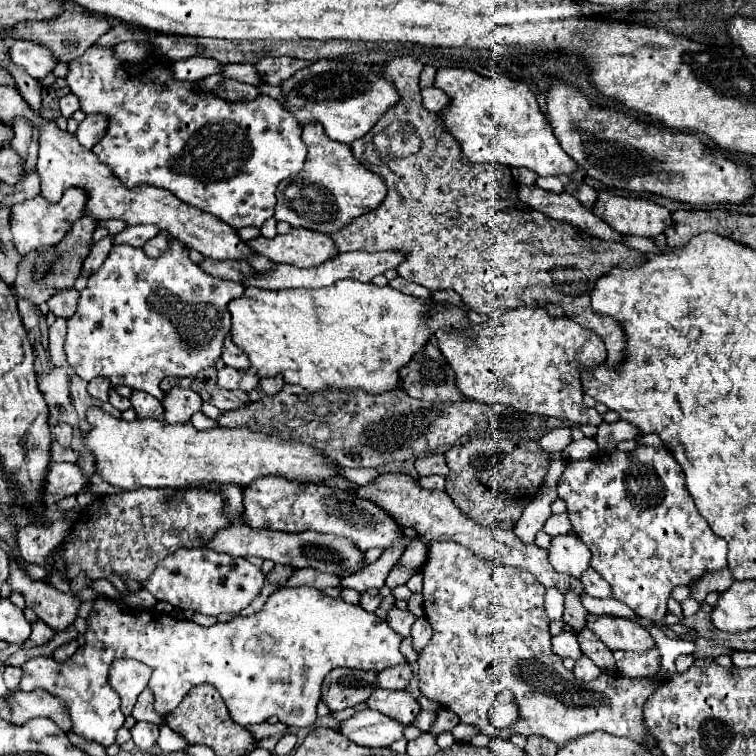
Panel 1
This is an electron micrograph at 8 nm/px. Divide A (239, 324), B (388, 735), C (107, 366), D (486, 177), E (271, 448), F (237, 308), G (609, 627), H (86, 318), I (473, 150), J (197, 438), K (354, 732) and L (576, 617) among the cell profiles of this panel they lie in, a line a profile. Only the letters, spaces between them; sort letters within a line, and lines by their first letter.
A F
B K
C H
D
E J
G
I
L

